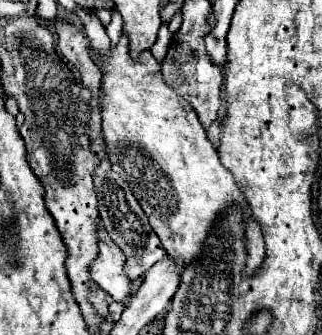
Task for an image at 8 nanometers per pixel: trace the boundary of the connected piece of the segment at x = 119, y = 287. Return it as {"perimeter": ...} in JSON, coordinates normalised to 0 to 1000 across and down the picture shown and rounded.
{"perimeter":[[[307,690],[307,767],[283,791],[289,839],[339,875],[363,904],[394,904],[419,863],[432,857],[432,839],[407,833],[388,815],[388,761],[382,749],[345,719],[332,690]]]}

